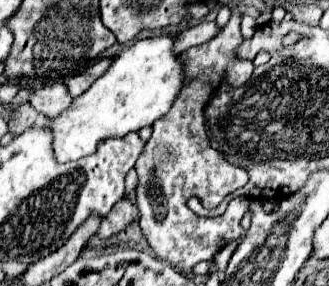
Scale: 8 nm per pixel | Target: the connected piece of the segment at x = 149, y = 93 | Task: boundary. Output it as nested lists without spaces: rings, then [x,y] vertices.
[[[167,32],[137,40],[115,56],[109,70],[97,78],[85,94],[77,96],[69,110],[55,120],[47,120],[55,138],[53,150],[57,162],[71,162],[89,156],[95,152],[99,140],[137,132],[139,128],[153,126],[155,120],[163,118],[185,82],[185,62],[173,52],[173,46],[175,36]]]

